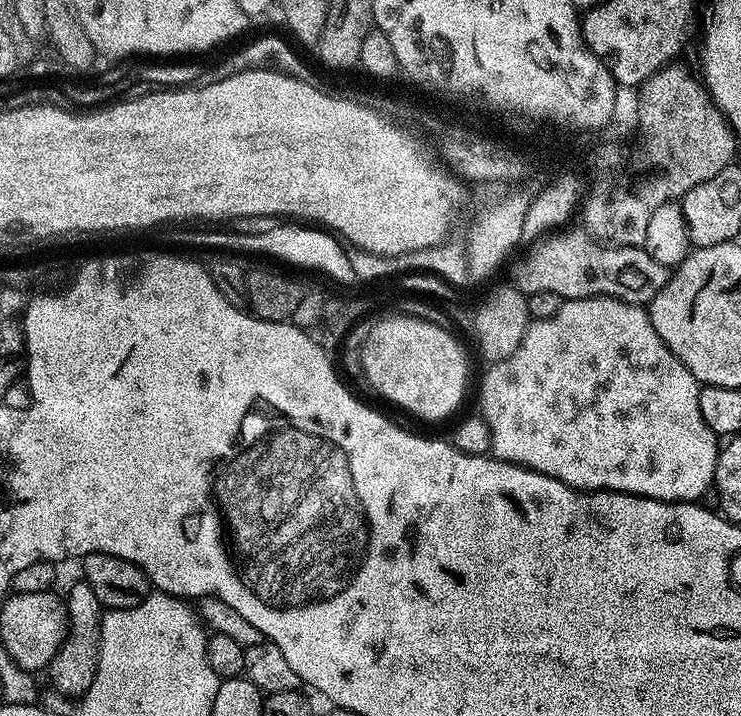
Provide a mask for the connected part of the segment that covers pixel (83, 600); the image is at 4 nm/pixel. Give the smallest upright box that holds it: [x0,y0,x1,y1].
[46,582,102,698]

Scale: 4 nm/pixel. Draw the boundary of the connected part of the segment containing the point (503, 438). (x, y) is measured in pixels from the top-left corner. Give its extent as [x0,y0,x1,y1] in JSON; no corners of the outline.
[480,296,721,502]

